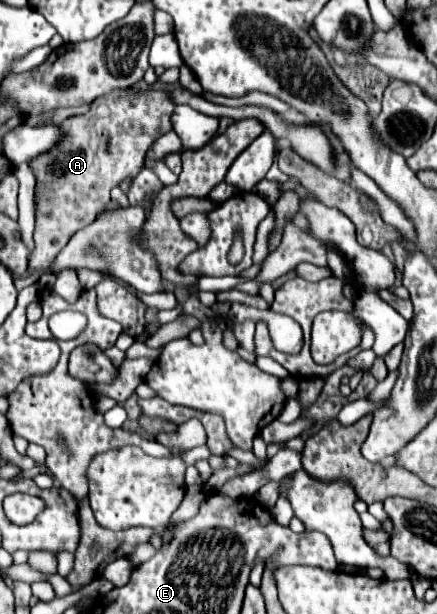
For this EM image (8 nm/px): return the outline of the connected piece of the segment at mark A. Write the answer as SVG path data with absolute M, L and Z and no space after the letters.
M125 88L125 90L121 90L121 92L109 92L109 96L99 96L97 100L93 100L89 112L71 116L71 118L67 118L67 120L61 122L61 128L65 128L65 140L61 142L61 148L53 148L53 152L43 152L41 158L29 160L29 166L31 166L31 170L33 170L33 174L35 174L35 180L37 180L37 186L35 186L35 252L33 252L31 260L29 260L31 272L35 272L37 268L47 268L47 266L53 262L53 258L57 256L57 252L69 242L69 238L71 238L77 230L89 226L89 224L95 220L95 216L111 202L111 190L113 190L115 186L119 186L123 180L133 180L133 178L141 172L143 162L145 162L145 154L147 154L149 146L151 146L159 136L163 136L165 132L171 130L171 114L173 114L173 108L175 108L175 102L171 100L171 96L169 96L167 90L141 90L141 92L135 92L133 88Z

